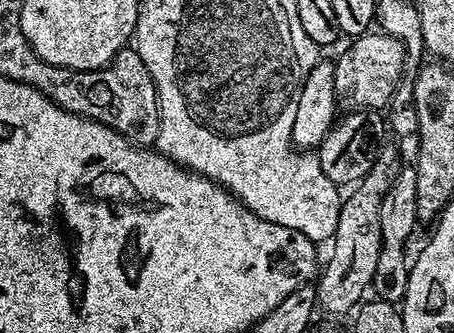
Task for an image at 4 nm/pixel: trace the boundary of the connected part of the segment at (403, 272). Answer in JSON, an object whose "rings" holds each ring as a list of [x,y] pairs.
{"rings":[[[406,161],[399,166],[398,175],[394,183],[388,189],[384,201],[380,205],[380,233],[382,234],[382,248],[380,249],[380,261],[376,261],[376,273],[374,274],[373,290],[380,293],[381,298],[387,303],[397,304],[408,289],[408,277],[410,276],[410,263],[406,259],[406,242],[410,239],[414,227],[419,226],[416,213],[416,169],[413,162]]]}

